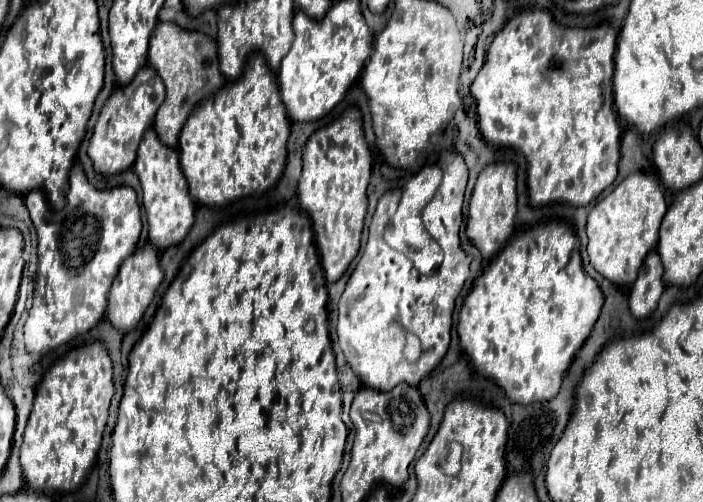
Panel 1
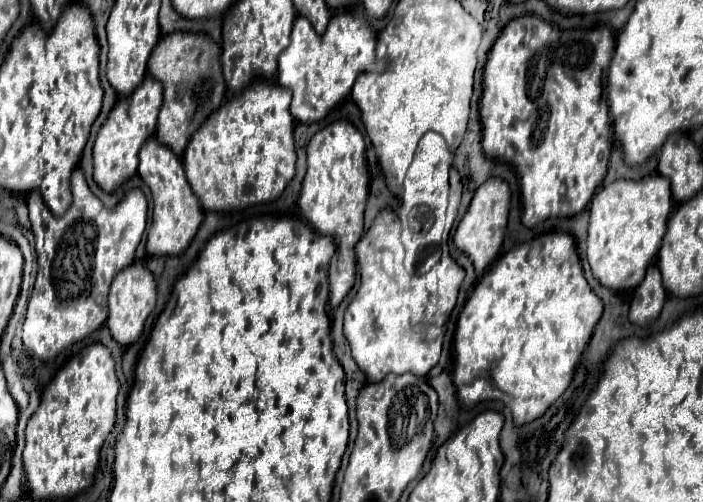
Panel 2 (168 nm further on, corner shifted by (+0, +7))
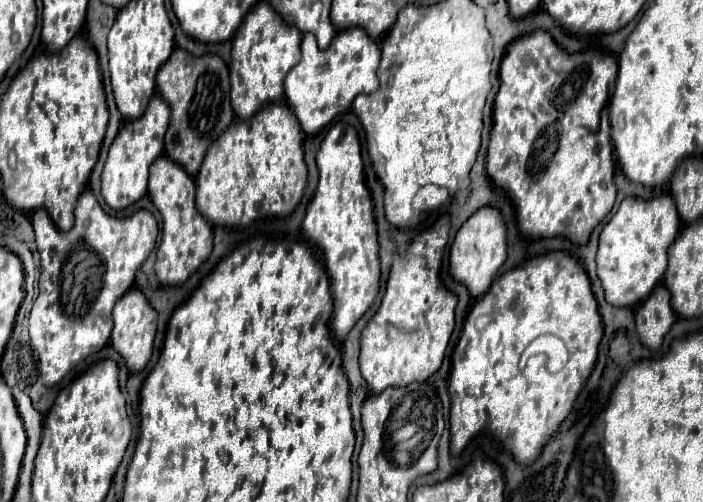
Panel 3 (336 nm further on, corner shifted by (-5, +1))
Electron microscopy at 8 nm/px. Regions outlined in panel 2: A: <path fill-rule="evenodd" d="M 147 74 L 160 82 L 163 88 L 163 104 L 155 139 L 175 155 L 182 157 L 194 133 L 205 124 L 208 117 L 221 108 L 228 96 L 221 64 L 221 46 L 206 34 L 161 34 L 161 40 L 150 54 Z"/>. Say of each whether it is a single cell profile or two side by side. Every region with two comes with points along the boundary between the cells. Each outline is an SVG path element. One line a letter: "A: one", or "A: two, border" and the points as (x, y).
A: one

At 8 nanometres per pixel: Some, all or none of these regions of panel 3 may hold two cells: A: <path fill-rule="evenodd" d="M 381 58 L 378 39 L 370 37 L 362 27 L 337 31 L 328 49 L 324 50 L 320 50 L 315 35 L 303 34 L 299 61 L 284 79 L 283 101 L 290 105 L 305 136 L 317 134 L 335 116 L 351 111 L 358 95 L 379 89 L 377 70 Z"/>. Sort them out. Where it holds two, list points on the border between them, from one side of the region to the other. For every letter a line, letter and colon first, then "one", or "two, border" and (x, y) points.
A: one

